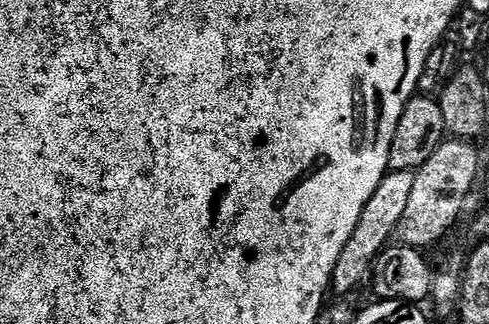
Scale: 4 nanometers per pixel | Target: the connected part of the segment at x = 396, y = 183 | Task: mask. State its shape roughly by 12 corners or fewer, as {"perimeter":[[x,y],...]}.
{"perimeter":[[390,171],[330,276],[350,295],[408,208],[414,173]]}

